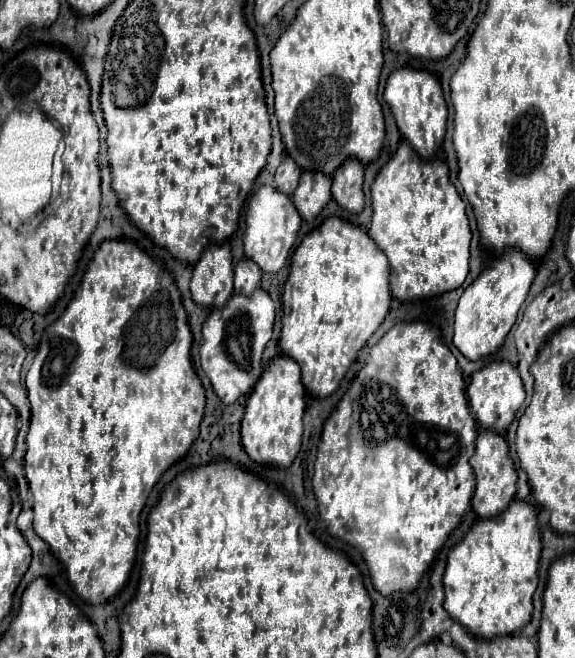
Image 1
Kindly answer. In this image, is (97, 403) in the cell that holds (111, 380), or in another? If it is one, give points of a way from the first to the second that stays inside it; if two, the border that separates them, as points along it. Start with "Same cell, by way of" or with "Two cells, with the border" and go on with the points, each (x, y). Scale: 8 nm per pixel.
Same cell, by way of (105, 391)

